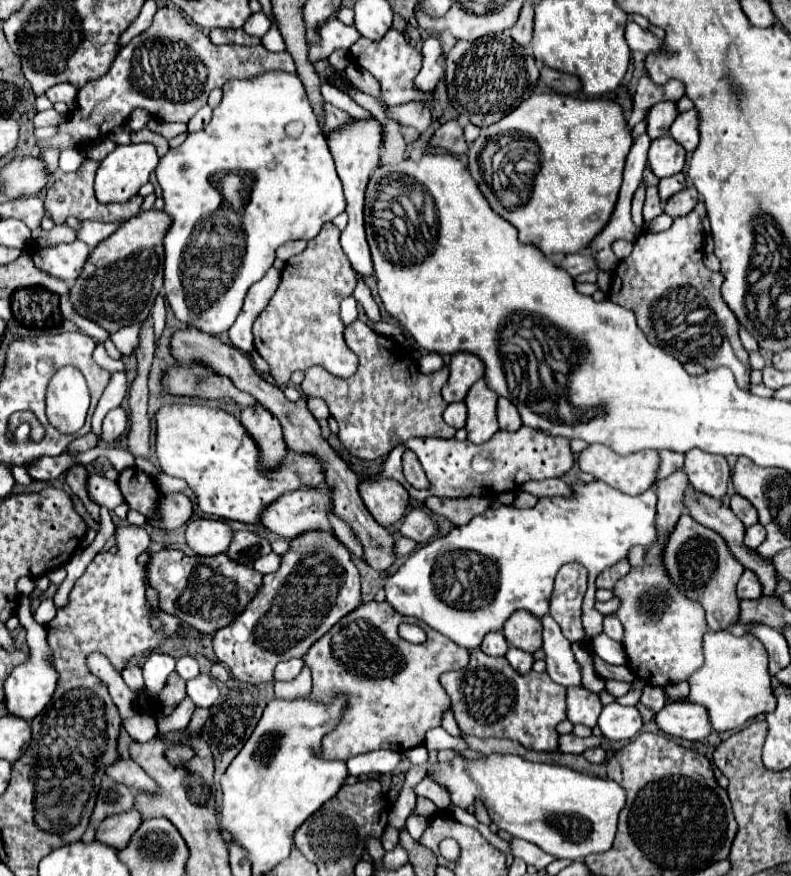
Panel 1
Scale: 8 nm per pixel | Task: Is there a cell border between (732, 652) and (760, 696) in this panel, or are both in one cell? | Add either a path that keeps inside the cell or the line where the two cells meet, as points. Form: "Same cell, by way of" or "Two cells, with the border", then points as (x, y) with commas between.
Same cell, by way of (733, 663)

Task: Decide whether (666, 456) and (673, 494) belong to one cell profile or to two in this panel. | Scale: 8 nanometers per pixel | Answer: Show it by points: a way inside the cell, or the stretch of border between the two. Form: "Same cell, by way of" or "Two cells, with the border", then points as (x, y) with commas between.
Two cells, with the border (655, 487), (657, 481), (661, 481), (661, 479), (668, 477), (677, 469), (684, 468)

